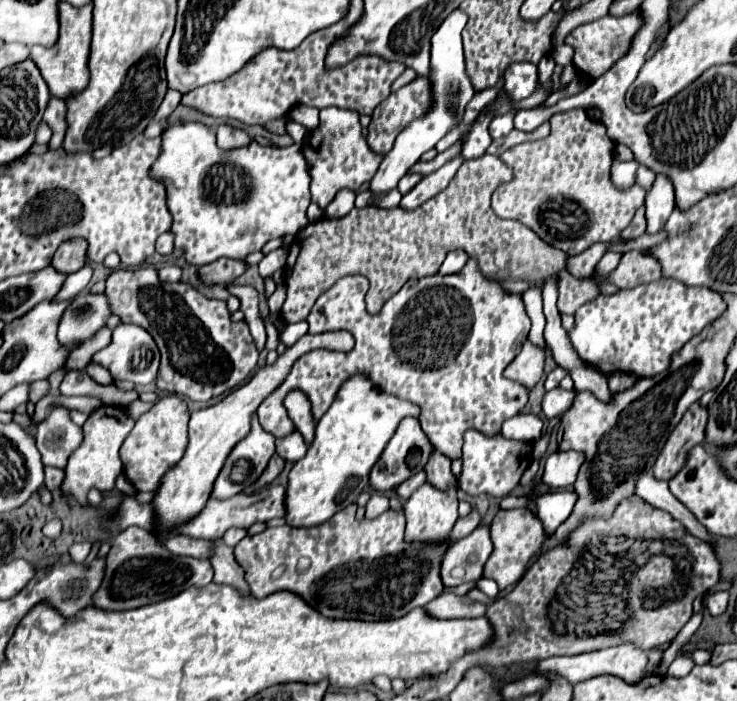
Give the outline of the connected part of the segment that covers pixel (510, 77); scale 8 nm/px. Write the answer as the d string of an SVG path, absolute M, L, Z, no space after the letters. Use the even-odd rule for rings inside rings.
M517 62L511 64L505 72L505 90L511 94L513 100L529 98L539 88L539 72L537 66L531 62Z

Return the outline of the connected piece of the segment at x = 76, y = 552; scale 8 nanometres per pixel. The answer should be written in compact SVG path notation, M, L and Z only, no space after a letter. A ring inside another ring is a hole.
M79 542L79 544L73 544L71 546L71 558L73 558L73 562L85 562L85 558L89 556L89 552L91 552L91 542Z

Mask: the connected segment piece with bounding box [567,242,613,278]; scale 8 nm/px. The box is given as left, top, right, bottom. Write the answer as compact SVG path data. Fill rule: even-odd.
M599 242L595 246L589 246L587 250L583 250L583 254L577 254L573 258L569 258L569 272L577 278L585 278L585 276L591 276L593 268L597 266L597 262L601 260L601 256L613 246L613 242Z

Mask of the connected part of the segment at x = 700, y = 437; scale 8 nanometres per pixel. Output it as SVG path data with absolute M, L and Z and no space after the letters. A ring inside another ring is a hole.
M695 402L679 422L679 426L671 432L665 448L661 450L655 466L653 476L657 480L669 482L687 462L689 450L705 440L705 424L707 424L707 410Z

